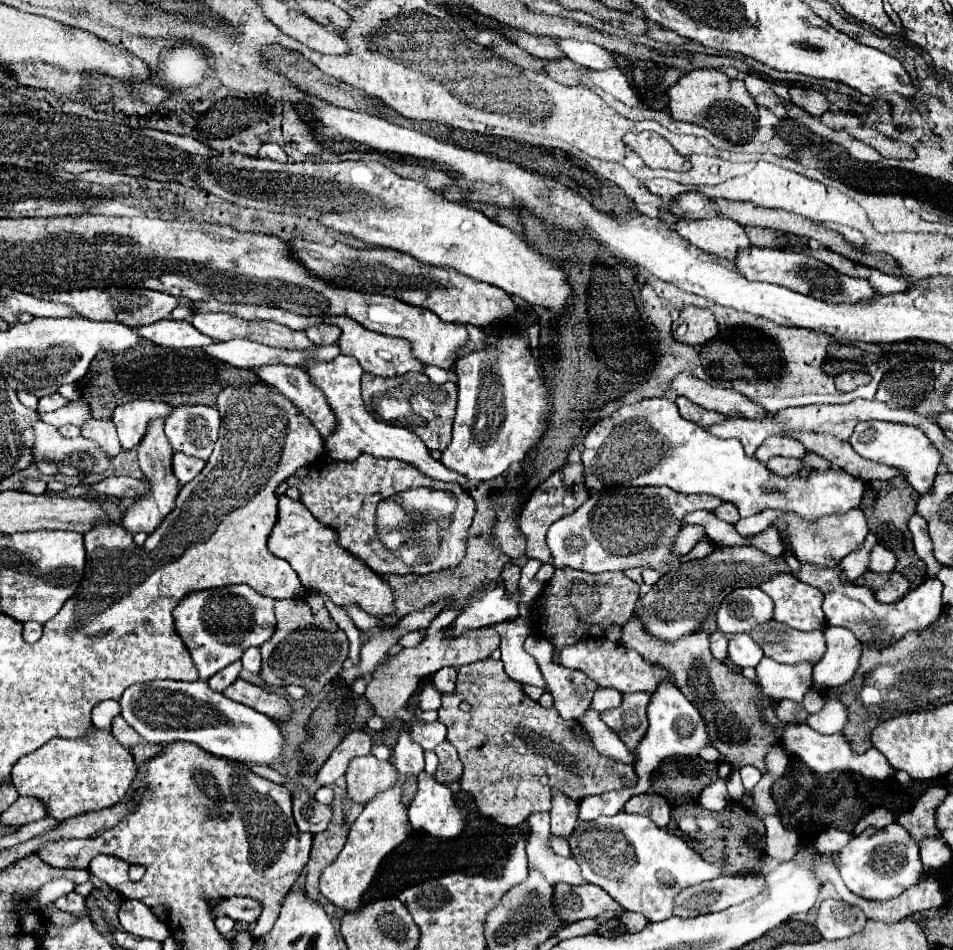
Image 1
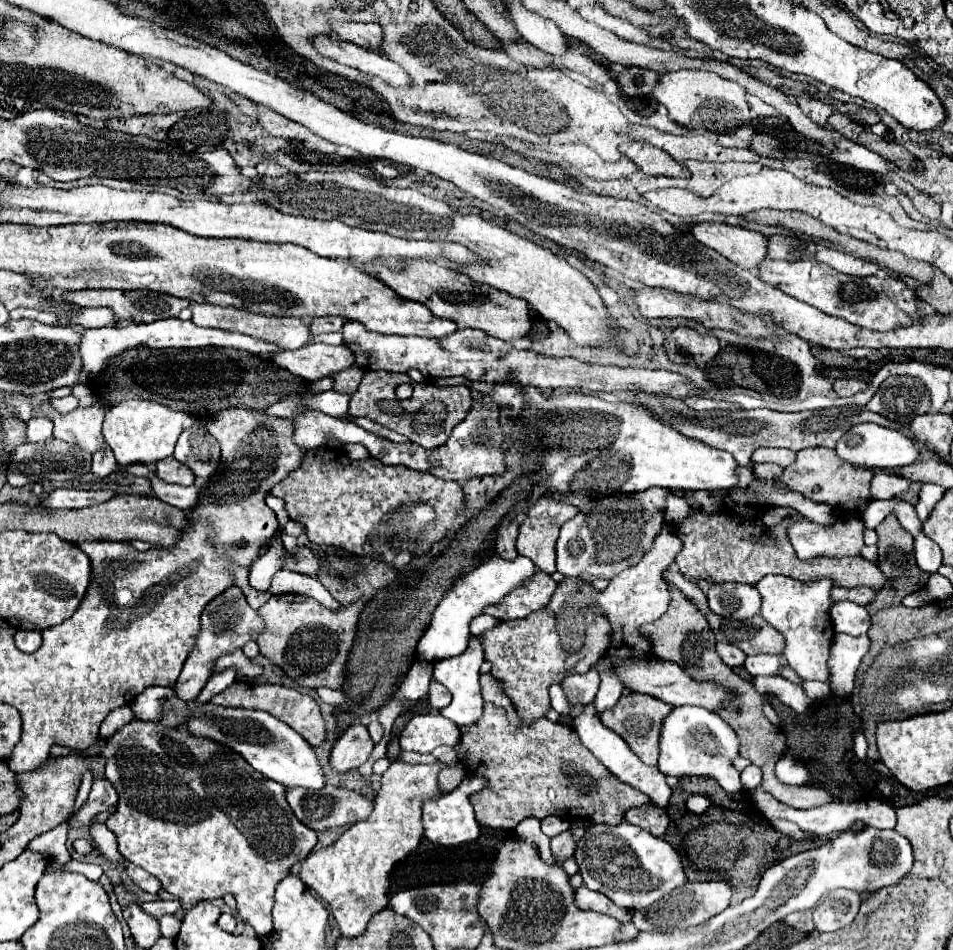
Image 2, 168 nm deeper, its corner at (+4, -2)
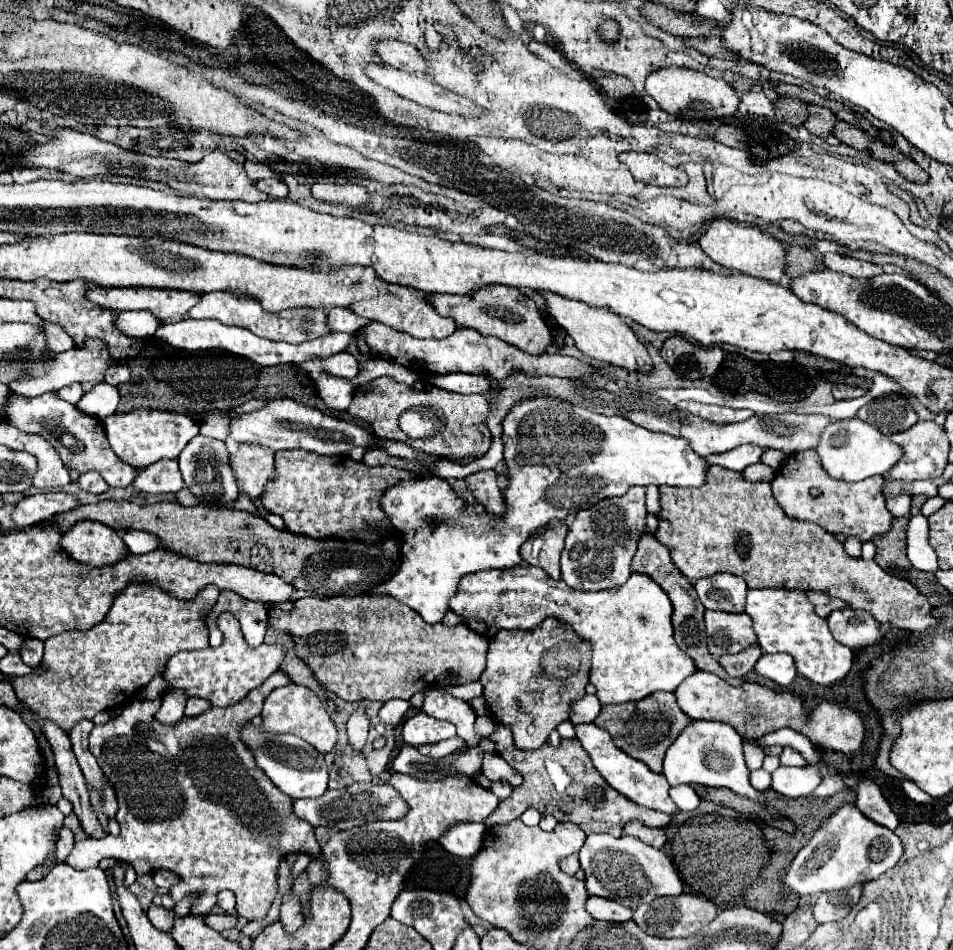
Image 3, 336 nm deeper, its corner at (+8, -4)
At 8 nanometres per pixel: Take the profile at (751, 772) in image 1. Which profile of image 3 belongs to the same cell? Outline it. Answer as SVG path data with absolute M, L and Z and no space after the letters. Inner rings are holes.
M753 770L753 772L751 772L751 786L753 786L755 790L765 792L765 790L771 786L771 774L765 772L765 770Z

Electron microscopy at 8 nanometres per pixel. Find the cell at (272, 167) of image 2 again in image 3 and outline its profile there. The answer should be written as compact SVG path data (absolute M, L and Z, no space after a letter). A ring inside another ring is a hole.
M263 178L263 180L257 180L255 182L259 190L267 192L269 196L287 196L287 184L281 180L281 178Z

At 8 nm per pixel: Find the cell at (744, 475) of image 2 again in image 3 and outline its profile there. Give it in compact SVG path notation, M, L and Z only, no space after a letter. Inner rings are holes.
M715 466L707 472L707 484L699 488L661 486L659 490L663 510L657 516L659 528L655 538L669 548L675 566L691 582L725 572L741 576L749 588L821 590L833 598L845 600L851 608L871 612L871 616L881 624L891 624L909 632L923 632L925 628L937 624L937 620L929 614L933 606L913 584L887 574L875 560L851 558L843 550L843 544L821 526L789 518L775 502L768 482L749 482L741 476L741 472Z

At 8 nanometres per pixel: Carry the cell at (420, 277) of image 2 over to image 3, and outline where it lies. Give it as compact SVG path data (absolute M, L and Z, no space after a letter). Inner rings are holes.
M483 286L471 294L425 294L425 300L437 310L439 316L453 318L459 328L473 328L481 334L497 336L527 354L541 354L551 344L549 328L535 302L517 288Z

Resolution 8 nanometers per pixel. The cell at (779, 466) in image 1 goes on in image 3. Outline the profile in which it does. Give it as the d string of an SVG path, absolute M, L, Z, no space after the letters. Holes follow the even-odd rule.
M757 462L757 464L751 464L747 466L743 472L741 472L747 480L751 482L771 482L775 478L775 470L771 470L767 464L763 462Z

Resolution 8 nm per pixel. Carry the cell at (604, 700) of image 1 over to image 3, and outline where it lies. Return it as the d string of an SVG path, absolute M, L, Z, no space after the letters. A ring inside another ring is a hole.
M535 566L483 570L459 582L459 590L455 598L451 598L449 608L463 616L465 624L485 638L493 638L501 628L529 630L539 626L547 616L567 622L593 646L589 682L595 686L595 696L601 706L639 700L657 690L675 690L679 682L697 670L691 658L675 646L671 628L673 606L667 594L651 576L641 572L633 572L619 588L583 592L571 590L563 580L553 580L545 570Z

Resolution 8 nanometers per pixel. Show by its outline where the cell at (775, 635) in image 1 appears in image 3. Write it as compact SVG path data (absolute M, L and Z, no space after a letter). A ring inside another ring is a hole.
M705 610L705 626L707 646L715 658L721 654L735 654L757 644L757 634L753 630L751 618L745 612L727 614Z

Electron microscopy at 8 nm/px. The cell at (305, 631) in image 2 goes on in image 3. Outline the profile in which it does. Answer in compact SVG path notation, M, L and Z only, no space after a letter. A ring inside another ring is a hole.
M357 594L357 596L333 596L333 598L299 598L293 602L293 610L281 610L279 606L269 608L267 626L277 632L287 632L293 640L293 652L311 670L315 680L325 688L335 692L343 700L379 700L387 702L393 698L409 700L415 692L425 686L435 686L445 678L447 670L459 674L457 682L467 684L479 680L485 670L487 638L481 638L469 626L445 626L445 624L425 624L415 610L401 604L391 596L379 594Z

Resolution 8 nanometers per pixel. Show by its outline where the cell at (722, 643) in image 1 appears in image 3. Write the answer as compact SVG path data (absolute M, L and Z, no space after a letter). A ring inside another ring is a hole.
M751 646L739 654L723 654L719 658L719 664L725 668L729 676L745 676L747 672L753 670L759 656L761 656L759 646Z

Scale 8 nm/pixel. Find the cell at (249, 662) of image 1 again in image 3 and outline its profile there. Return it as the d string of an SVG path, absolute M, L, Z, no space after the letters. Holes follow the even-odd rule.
M245 602L245 606L239 610L237 620L241 624L243 636L251 648L257 648L263 644L265 630L267 630L267 610L273 604L259 604L259 602Z

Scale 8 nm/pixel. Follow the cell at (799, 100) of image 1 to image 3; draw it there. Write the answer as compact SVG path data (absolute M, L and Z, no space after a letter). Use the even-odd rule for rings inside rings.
M807 106L809 110L809 116L807 116L807 122L803 124L811 134L819 136L819 138L825 138L831 134L833 130L833 124L837 122L835 114L829 110L829 108L823 108L823 106Z

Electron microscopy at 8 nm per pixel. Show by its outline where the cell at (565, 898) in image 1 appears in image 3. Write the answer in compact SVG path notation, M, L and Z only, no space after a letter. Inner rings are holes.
M589 896L585 908L593 918L609 920L609 922L627 922L627 920L631 920L631 914L633 914L631 908L621 906L607 898L599 898L599 896Z

